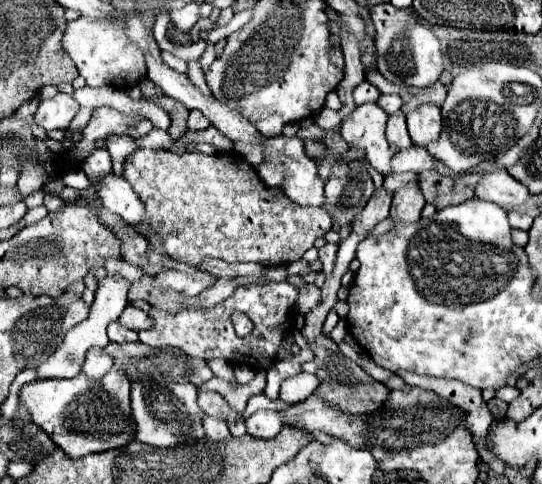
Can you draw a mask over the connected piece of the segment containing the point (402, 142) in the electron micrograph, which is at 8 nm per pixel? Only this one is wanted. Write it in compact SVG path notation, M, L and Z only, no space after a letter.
M396 112L396 114L390 114L388 116L388 124L386 124L386 138L390 142L390 146L396 146L400 150L404 148L412 148L412 140L408 136L408 130L406 130L406 118L402 112Z

